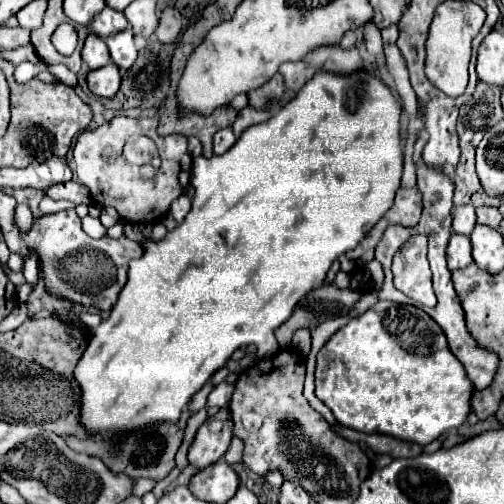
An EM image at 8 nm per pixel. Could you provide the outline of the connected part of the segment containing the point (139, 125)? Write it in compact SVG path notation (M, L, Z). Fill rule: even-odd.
M116 116L104 126L96 128L94 132L82 132L74 146L74 170L78 174L78 180L90 190L92 198L100 206L114 206L120 216L128 222L158 222L164 218L164 214L170 210L170 204L174 198L184 194L186 182L182 180L184 174L190 174L190 162L186 148L186 136L182 134L170 134L170 136L158 136L156 134L158 120L156 118L126 118ZM146 136L154 142L160 164L154 170L154 176L144 176L142 166L146 166L148 158L132 160L132 166L126 156L126 146L130 138Z

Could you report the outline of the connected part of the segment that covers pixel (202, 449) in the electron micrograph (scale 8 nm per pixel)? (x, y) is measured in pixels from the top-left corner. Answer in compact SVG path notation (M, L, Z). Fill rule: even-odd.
M220 408L216 416L208 418L196 432L194 442L188 450L188 462L196 468L206 468L214 462L218 462L232 440L232 422L230 422L230 410Z

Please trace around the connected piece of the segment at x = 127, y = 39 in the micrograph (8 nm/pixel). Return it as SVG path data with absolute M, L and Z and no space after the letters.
M122 30L118 34L112 34L108 38L104 38L108 50L110 50L110 58L112 62L120 68L120 72L126 72L134 60L136 60L136 48L134 48L134 40L132 40L132 30Z

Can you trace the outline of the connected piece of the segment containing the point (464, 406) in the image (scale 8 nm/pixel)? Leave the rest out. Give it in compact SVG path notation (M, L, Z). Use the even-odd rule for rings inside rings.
M376 302L370 310L366 310L362 316L352 318L346 326L342 326L336 334L330 336L330 340L320 348L318 352L318 362L316 362L316 396L332 410L334 418L338 420L338 424L346 426L346 428L354 428L366 434L378 432L378 434L386 434L386 436L394 436L398 440L406 438L404 442L414 442L420 446L426 446L432 440L438 440L444 432L448 430L456 430L466 422L466 416L470 412L470 394L474 384L470 382L470 378L464 372L464 366L454 358L454 354L448 348L446 336L440 330L440 326L420 308L416 306L408 306L408 304L398 304L398 302Z

